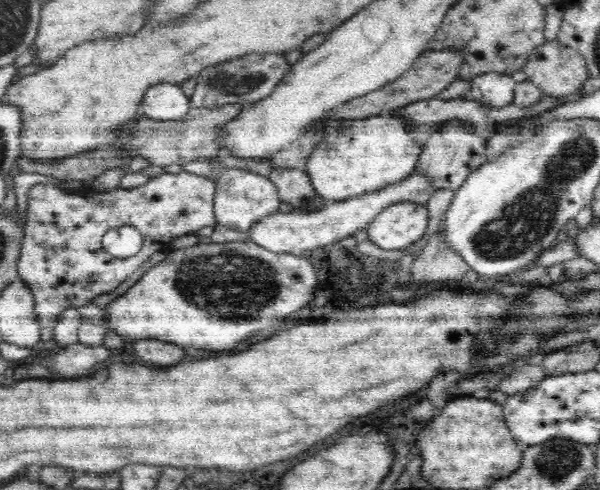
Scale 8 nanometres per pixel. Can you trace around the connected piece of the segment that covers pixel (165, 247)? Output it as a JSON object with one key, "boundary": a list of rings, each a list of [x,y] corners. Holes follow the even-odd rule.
{"boundary":[[[183,170],[176,175],[164,173],[134,189],[120,187],[98,192],[81,187],[64,194],[56,186],[42,183],[33,185],[28,191],[27,219],[23,227],[25,237],[16,266],[18,279],[26,282],[34,294],[34,312],[42,329],[54,328],[63,311],[88,305],[98,295],[116,289],[134,271],[138,271],[156,251],[168,252],[171,242],[178,237],[196,234],[202,227],[216,225],[213,206],[216,186],[214,181]],[[124,225],[131,225],[140,231],[144,239],[143,245],[132,257],[114,258],[104,249],[103,238],[110,229]]]}

